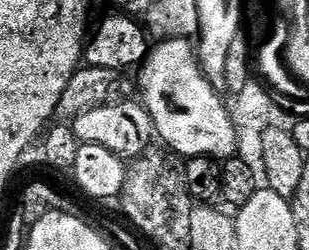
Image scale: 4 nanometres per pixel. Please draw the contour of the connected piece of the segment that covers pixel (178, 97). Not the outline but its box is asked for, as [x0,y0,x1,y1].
[139,39,239,161]

